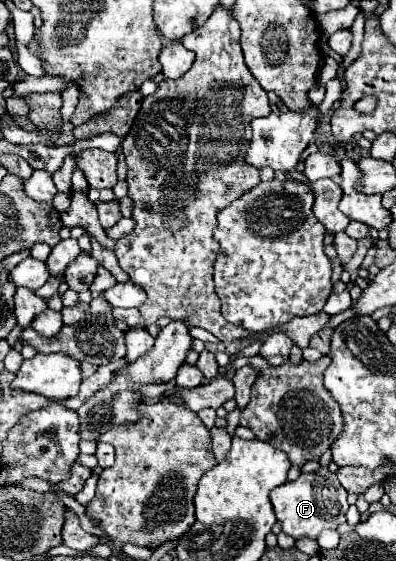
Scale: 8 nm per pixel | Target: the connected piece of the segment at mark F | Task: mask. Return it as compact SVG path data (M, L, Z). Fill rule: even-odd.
M320 468L314 474L302 474L294 482L286 482L270 492L270 502L274 506L276 518L282 524L282 532L298 538L318 538L322 530L336 530L346 522L346 490L340 486L338 478L330 474L328 468Z

